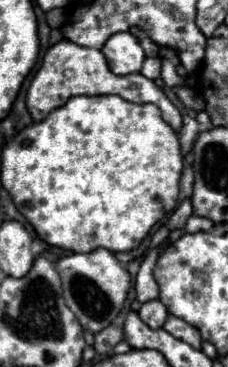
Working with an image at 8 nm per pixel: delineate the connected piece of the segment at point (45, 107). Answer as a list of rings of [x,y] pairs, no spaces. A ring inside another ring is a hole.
[[[60,41],[56,45],[52,45],[44,59],[42,59],[42,67],[38,69],[38,73],[34,75],[30,87],[28,87],[28,95],[26,95],[26,105],[28,111],[32,115],[32,119],[36,123],[44,121],[44,117],[62,107],[70,97],[76,95],[120,95],[126,101],[132,103],[154,103],[160,111],[162,111],[162,119],[178,133],[182,129],[182,115],[180,111],[168,101],[168,97],[164,95],[164,91],[150,79],[146,79],[140,73],[134,75],[126,75],[126,77],[118,77],[114,75],[108,65],[106,59],[100,51],[96,49],[88,49],[88,47],[80,47],[72,41]]]

